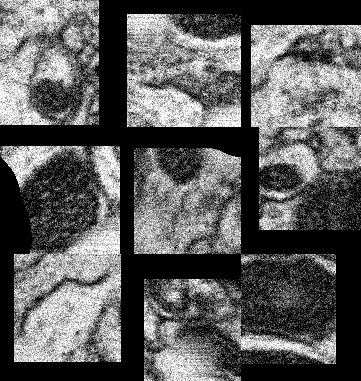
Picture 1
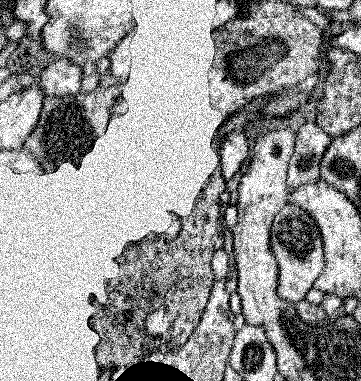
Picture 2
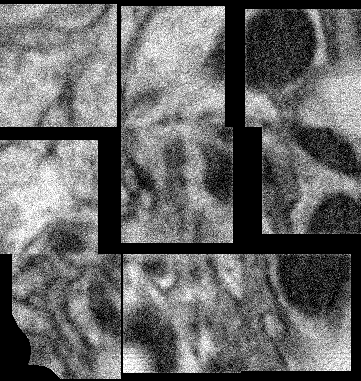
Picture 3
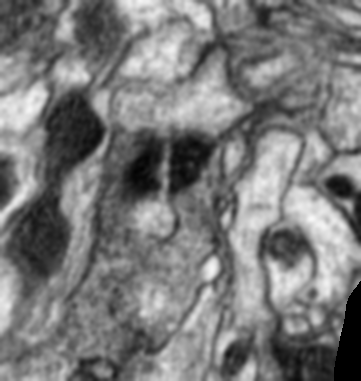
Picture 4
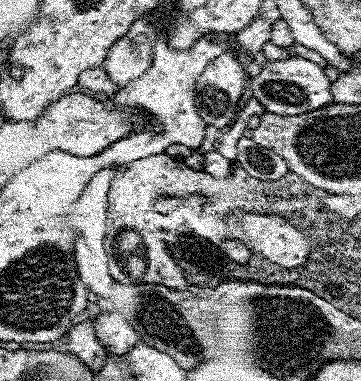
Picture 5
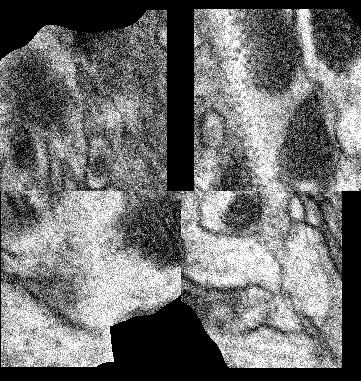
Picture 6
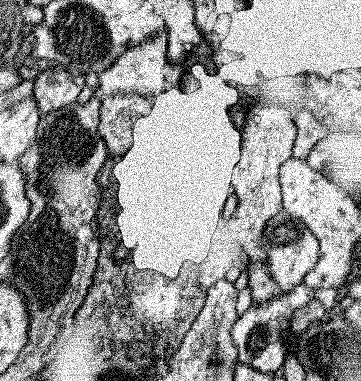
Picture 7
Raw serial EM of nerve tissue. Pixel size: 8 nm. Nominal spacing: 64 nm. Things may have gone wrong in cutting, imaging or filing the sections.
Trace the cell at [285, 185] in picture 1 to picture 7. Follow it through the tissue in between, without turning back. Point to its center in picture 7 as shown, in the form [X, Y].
[259, 336]

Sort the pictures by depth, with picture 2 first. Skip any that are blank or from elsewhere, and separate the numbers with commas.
2, 4, 7, 6, 3, 5, 1

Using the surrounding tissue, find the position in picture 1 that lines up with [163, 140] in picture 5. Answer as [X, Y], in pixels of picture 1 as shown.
[284, 41]

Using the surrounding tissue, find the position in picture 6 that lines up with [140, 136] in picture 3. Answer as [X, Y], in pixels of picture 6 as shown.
[5, 242]

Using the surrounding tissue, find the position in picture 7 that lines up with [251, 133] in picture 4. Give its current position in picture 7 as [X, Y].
[244, 125]

